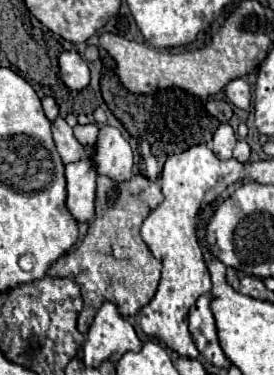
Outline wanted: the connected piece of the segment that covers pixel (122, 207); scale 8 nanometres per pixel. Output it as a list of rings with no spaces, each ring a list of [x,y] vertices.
[[[98,175],[94,223],[90,223],[82,245],[62,255],[48,271],[48,275],[52,277],[68,277],[80,285],[84,309],[78,315],[78,331],[82,335],[88,333],[94,315],[104,301],[114,303],[120,315],[130,317],[136,315],[144,305],[148,305],[156,293],[162,263],[154,259],[148,245],[140,237],[140,225],[150,215],[152,207],[156,207],[150,191],[152,181],[144,175],[134,175],[132,179],[120,183]]]

